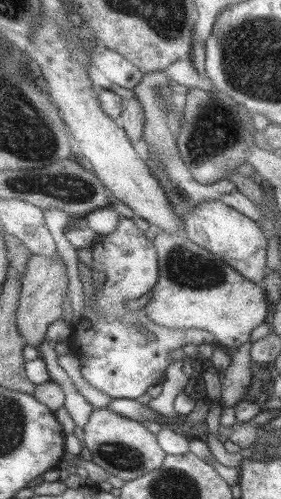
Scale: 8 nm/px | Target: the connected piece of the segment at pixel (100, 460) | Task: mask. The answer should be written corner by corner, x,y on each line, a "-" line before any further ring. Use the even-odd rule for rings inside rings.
94,410
83,427
85,446
90,450
91,460
102,466
109,473
118,476
123,481
133,480
161,468
166,452
158,443
158,438
142,422
131,420
109,410

